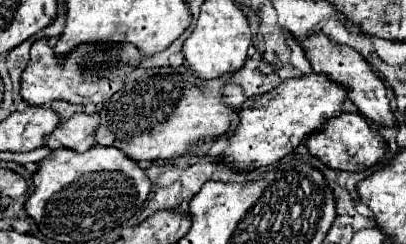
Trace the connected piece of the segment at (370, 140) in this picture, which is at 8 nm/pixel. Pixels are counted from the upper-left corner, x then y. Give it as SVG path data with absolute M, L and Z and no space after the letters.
M341 113L339 117L329 119L321 129L313 131L307 137L305 145L311 155L319 157L327 167L339 171L365 171L377 165L387 151L387 143L381 133L361 113Z

